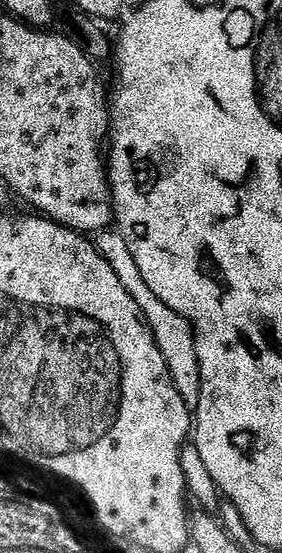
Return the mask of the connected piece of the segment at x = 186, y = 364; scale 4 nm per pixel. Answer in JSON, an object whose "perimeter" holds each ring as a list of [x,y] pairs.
{"perimeter":[[[104,230],[93,235],[94,246],[102,256],[109,262],[109,266],[116,276],[120,278],[121,286],[132,296],[139,314],[150,329],[150,334],[156,340],[157,347],[160,348],[161,355],[164,356],[165,363],[168,364],[169,374],[176,384],[177,391],[186,406],[194,408],[199,402],[199,392],[202,387],[202,377],[199,372],[199,357],[196,356],[195,334],[190,322],[184,320],[179,313],[176,313],[164,304],[148,284],[144,282],[144,276],[140,275],[140,268],[136,265],[135,257],[132,256],[131,249],[128,248],[127,241],[122,234],[116,230]]]}

